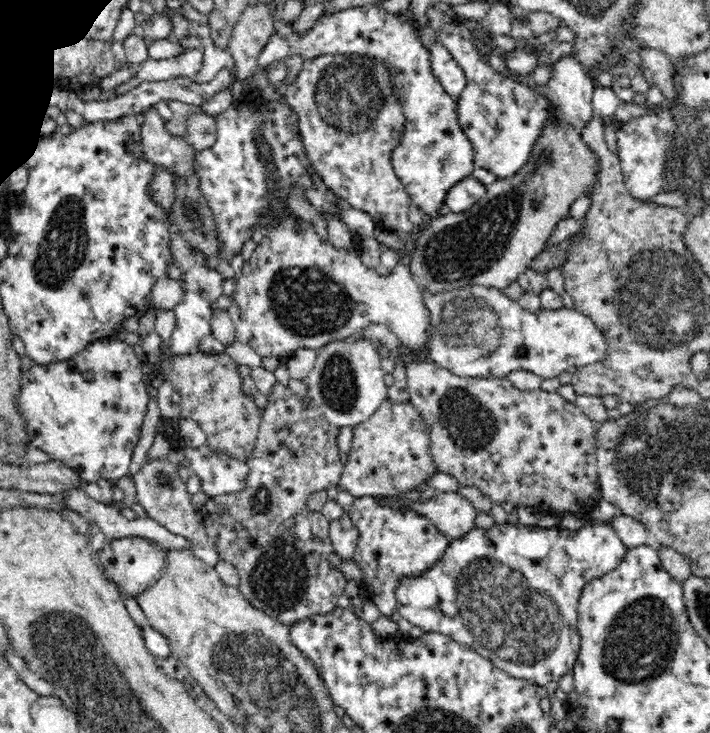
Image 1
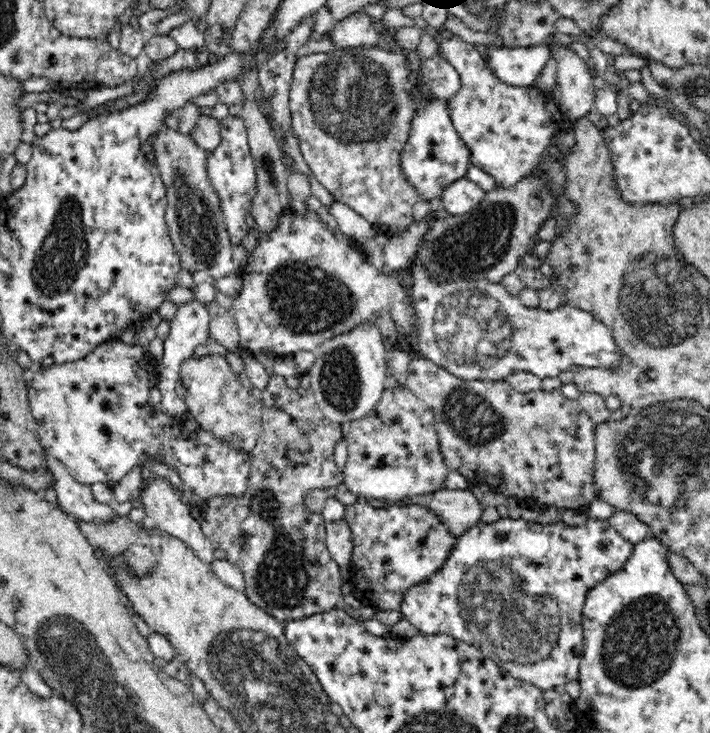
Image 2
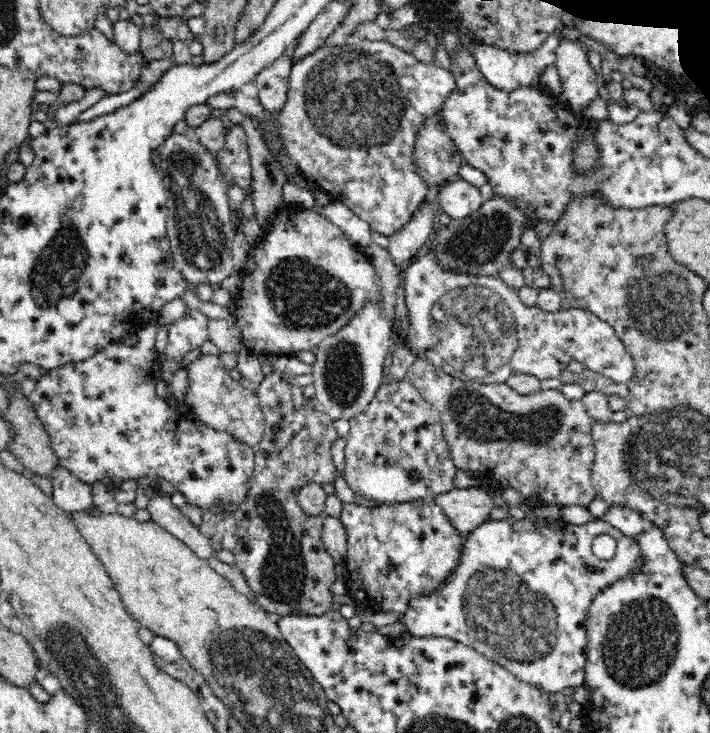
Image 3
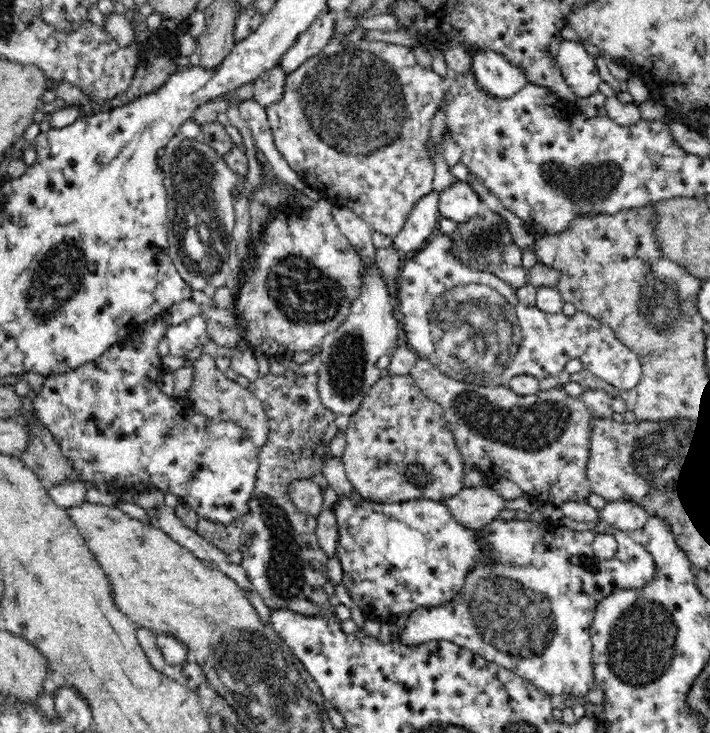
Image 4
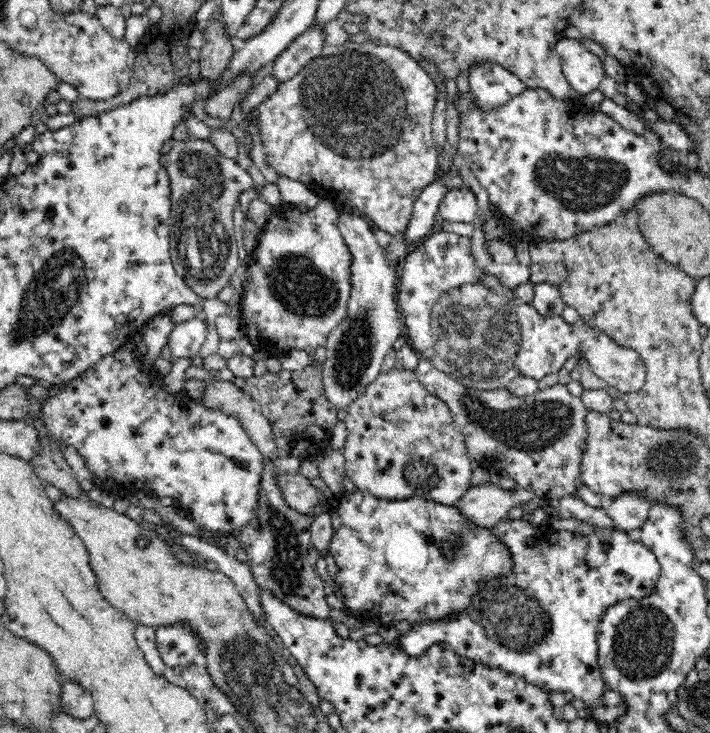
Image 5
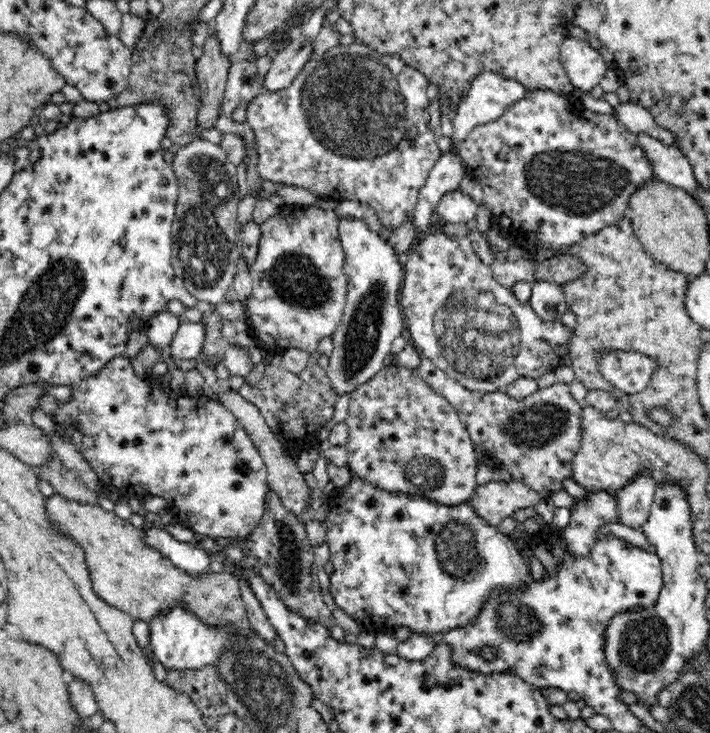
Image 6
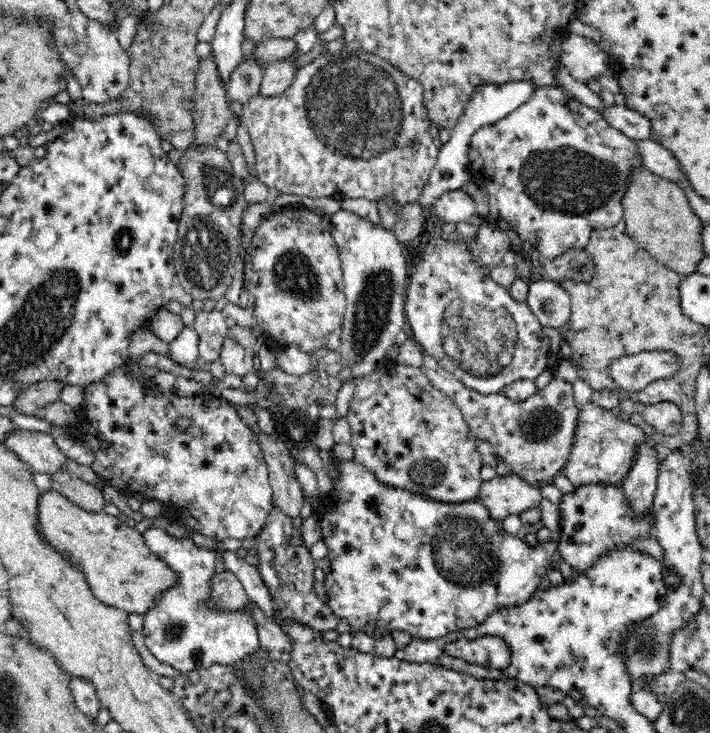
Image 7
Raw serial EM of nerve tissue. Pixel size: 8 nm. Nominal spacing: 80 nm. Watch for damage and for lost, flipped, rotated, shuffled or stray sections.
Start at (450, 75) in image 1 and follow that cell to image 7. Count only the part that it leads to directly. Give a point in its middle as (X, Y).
(351, 125)

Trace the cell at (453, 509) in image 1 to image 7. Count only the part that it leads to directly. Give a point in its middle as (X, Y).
(507, 495)

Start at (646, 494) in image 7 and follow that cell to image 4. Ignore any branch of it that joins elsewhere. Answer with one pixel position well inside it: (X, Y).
(628, 516)

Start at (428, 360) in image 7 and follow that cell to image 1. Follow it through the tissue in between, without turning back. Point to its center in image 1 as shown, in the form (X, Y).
(533, 448)

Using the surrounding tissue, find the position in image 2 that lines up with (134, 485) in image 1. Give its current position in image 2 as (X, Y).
(134, 485)

